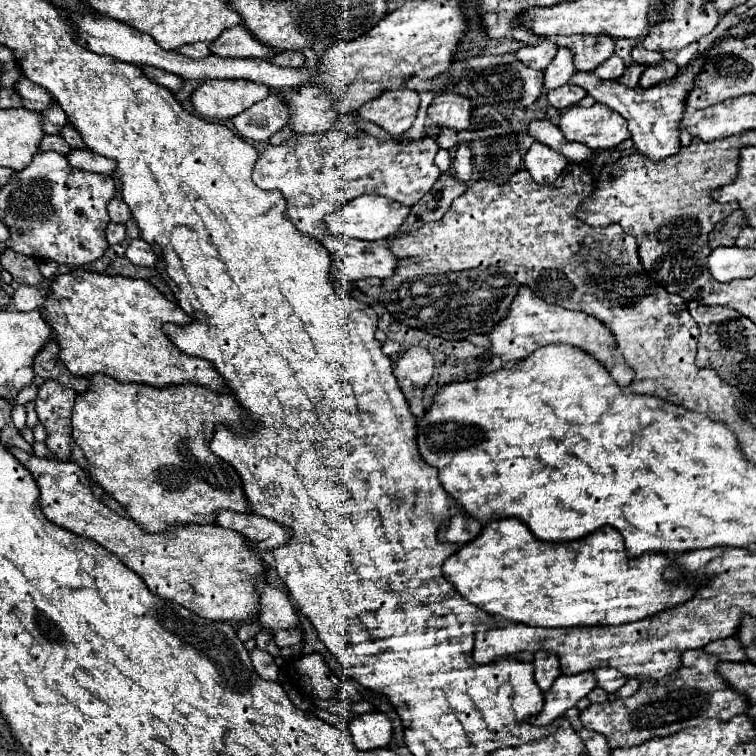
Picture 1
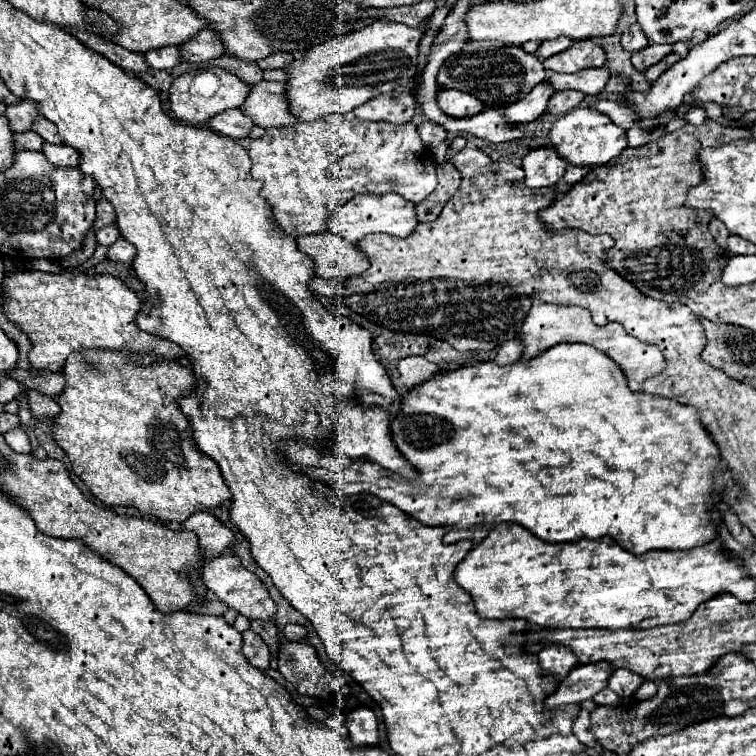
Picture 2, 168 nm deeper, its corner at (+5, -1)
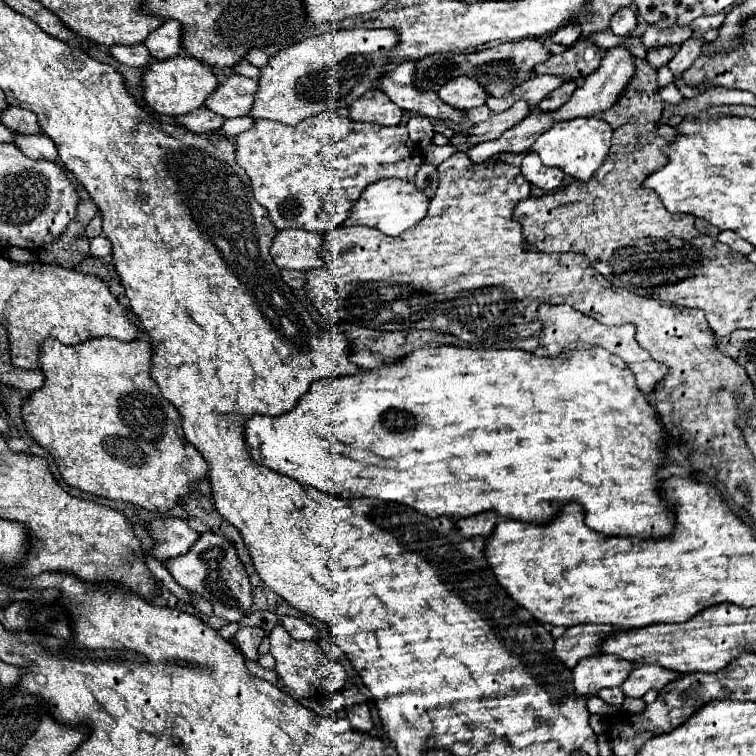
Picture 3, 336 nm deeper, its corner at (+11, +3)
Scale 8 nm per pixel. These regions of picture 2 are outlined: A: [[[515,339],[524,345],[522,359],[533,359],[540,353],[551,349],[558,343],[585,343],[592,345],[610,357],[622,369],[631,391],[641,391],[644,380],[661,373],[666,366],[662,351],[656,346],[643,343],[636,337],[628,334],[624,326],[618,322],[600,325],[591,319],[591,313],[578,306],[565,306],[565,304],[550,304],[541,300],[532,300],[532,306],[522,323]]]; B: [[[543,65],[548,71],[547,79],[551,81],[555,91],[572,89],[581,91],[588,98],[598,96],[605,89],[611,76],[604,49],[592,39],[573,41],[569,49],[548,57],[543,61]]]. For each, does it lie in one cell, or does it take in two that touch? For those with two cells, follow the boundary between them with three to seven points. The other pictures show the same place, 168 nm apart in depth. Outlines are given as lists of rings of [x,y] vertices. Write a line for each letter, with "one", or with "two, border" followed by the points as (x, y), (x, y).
A: one
B: two, border (606, 66), (589, 66), (573, 73), (548, 71)

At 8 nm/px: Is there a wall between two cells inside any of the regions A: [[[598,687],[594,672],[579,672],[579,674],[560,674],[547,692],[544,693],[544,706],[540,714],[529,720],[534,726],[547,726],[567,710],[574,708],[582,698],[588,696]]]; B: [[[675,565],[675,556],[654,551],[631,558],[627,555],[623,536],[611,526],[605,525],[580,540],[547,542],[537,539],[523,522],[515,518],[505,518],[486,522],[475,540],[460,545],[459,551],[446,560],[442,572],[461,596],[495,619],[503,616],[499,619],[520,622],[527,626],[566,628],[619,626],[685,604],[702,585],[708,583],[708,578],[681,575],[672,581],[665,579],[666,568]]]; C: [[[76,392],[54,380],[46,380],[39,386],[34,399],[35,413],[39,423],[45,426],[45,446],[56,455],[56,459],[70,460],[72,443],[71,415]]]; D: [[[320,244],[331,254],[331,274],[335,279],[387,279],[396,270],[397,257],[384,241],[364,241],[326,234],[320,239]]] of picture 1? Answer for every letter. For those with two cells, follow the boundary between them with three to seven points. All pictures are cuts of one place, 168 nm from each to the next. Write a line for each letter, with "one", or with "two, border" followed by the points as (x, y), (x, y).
A: one
B: one
C: one
D: one

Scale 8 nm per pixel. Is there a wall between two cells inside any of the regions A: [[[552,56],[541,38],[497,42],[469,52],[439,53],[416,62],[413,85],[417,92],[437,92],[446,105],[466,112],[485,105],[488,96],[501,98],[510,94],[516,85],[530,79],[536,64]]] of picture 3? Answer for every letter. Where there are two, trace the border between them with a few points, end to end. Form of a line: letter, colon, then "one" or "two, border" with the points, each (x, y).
A: two, border (436, 91), (452, 77), (463, 74), (474, 77), (483, 86), (488, 95)

